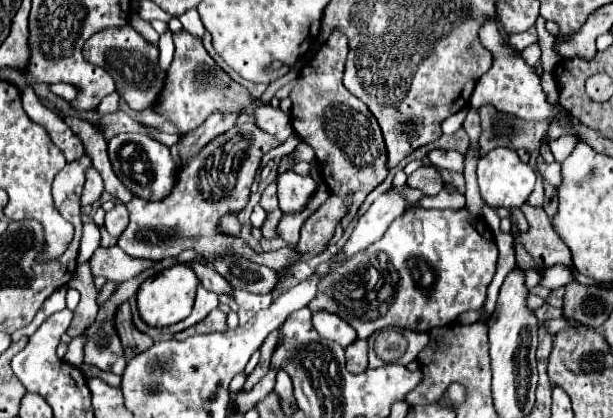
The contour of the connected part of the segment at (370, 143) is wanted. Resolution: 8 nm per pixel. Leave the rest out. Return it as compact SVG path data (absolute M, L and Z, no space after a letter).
M333 31L329 41L305 63L297 77L295 87L289 93L293 101L291 125L295 133L299 135L299 139L307 141L313 147L317 161L327 163L321 165L321 179L331 189L331 193L353 197L349 213L341 221L343 227L351 223L365 197L389 173L387 147L377 119L363 101L347 93L341 81L347 53L349 53L347 37L343 37L339 31Z

